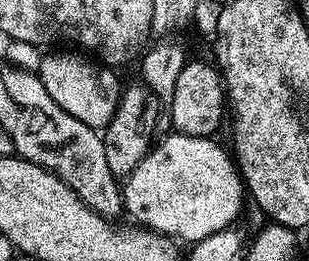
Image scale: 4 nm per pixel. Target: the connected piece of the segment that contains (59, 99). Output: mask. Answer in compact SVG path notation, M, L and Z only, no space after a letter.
M66 50L67 52L46 53L40 62L37 71L38 78L47 89L48 95L65 112L75 116L77 120L82 120L83 124L101 130L109 125L110 120L117 110L120 98L121 83L119 84L115 74L107 66L103 68L97 66L94 59L87 59L82 53Z

